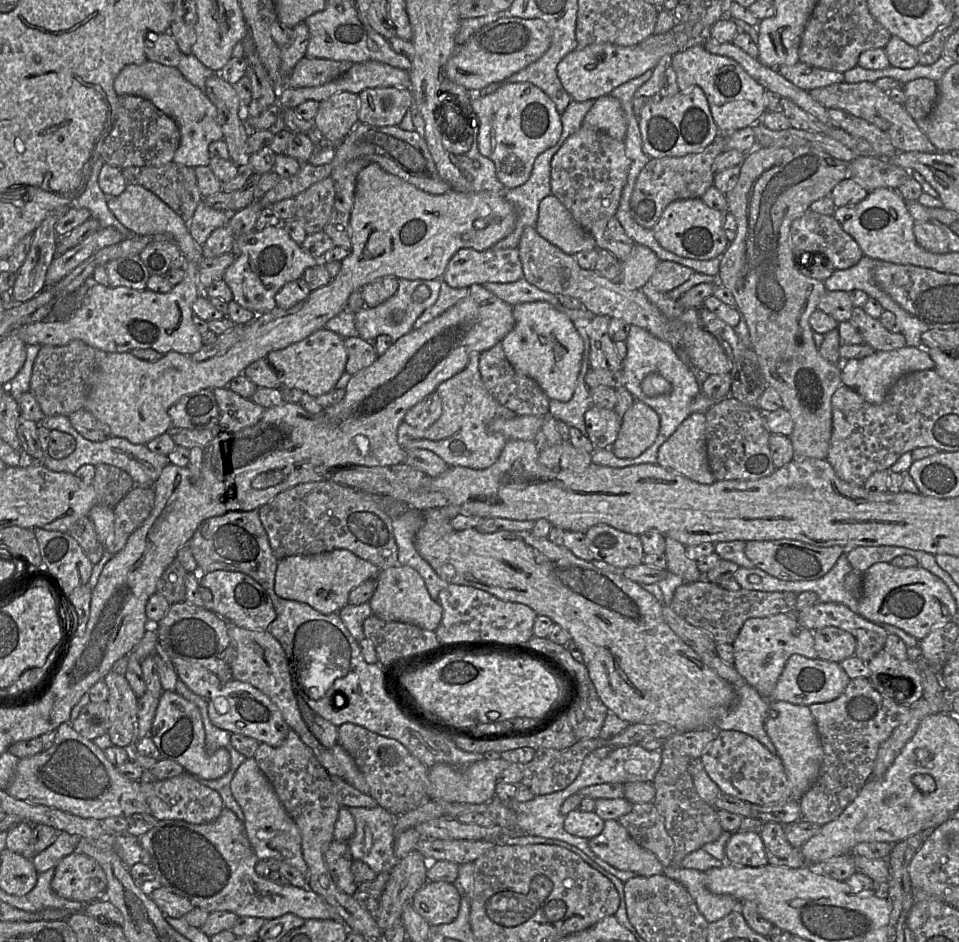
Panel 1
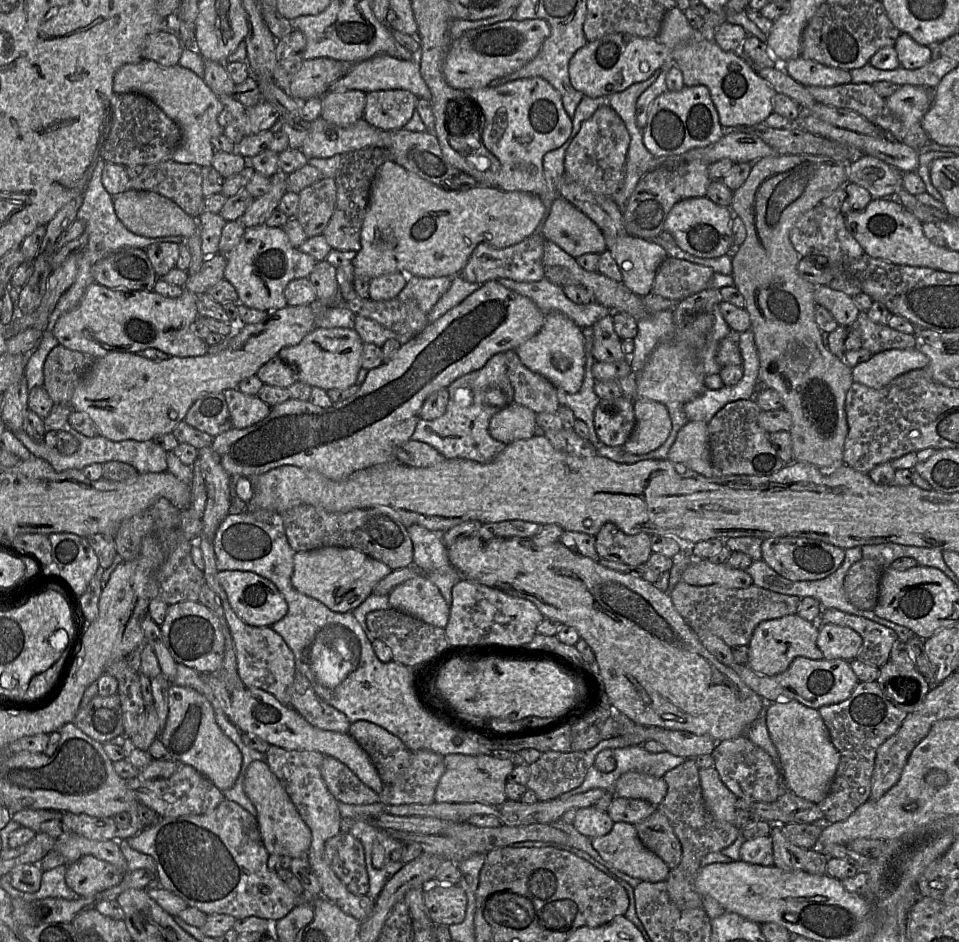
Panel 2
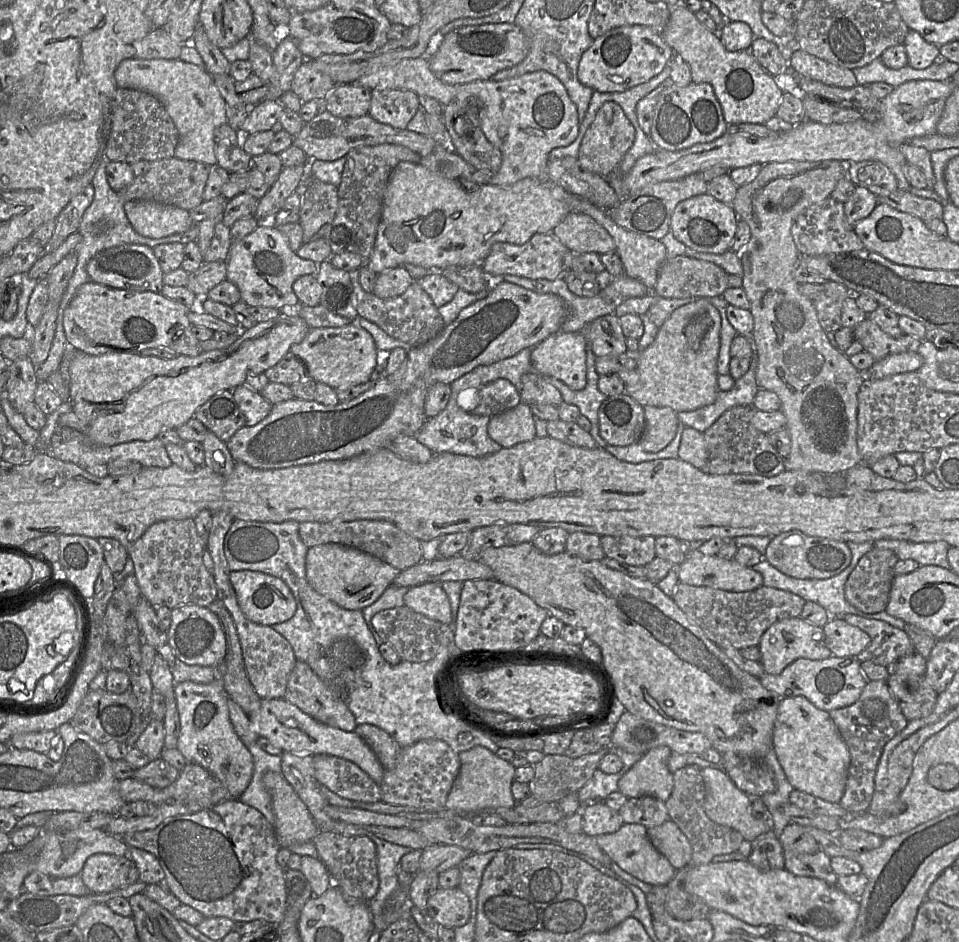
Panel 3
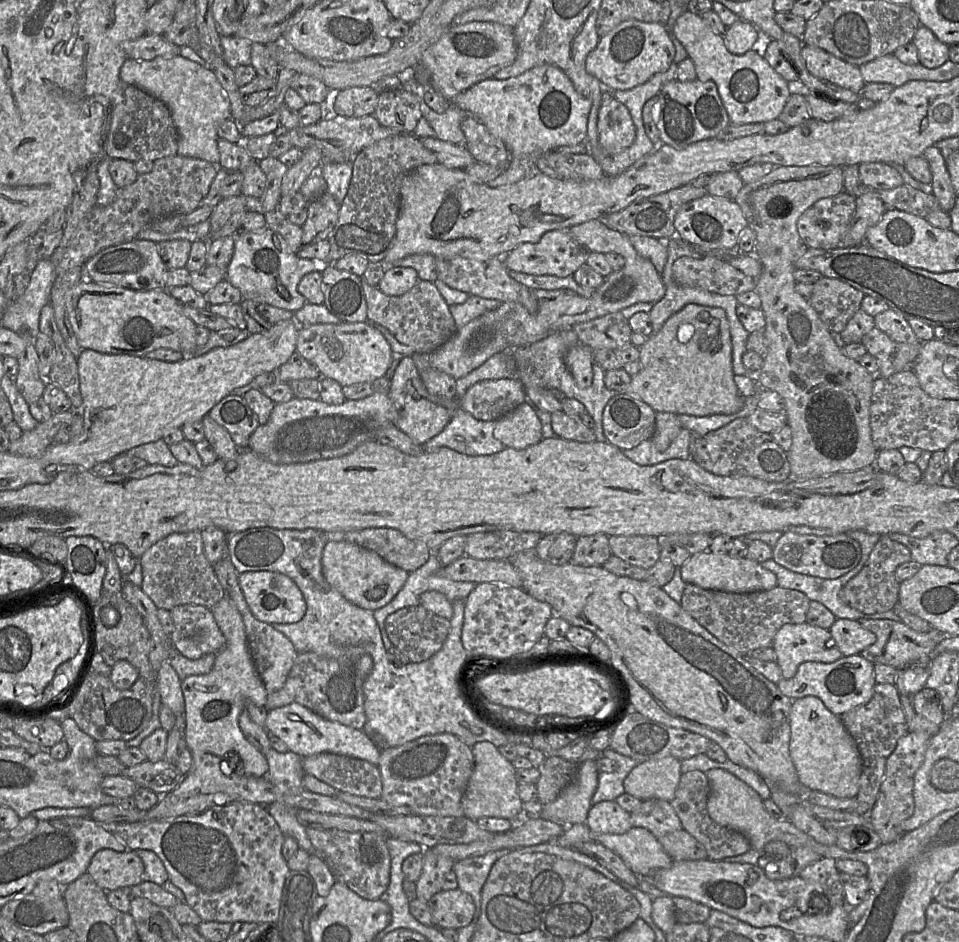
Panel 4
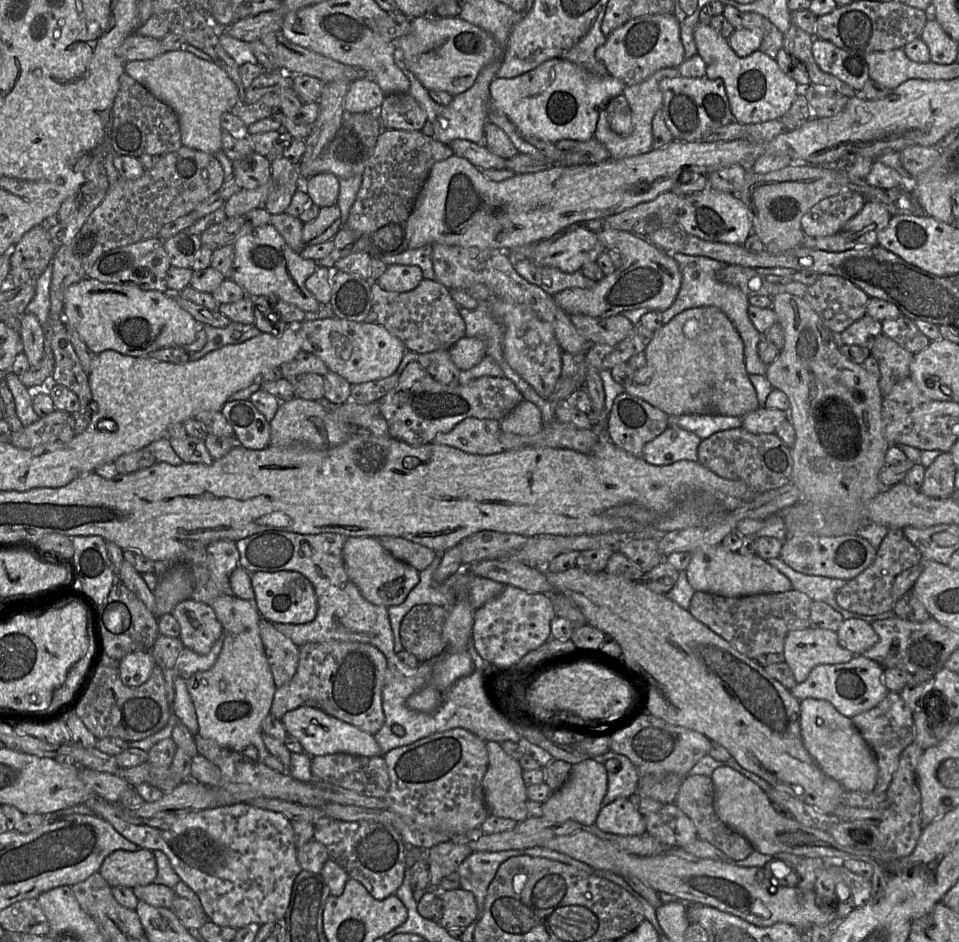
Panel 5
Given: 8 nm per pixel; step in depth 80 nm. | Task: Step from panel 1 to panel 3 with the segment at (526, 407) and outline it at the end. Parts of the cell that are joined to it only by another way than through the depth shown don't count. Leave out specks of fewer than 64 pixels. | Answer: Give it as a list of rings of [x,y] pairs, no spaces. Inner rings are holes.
[[[529,372],[521,378],[522,387],[519,391],[521,403],[527,405],[548,404],[560,406],[563,402],[561,393],[538,372]]]

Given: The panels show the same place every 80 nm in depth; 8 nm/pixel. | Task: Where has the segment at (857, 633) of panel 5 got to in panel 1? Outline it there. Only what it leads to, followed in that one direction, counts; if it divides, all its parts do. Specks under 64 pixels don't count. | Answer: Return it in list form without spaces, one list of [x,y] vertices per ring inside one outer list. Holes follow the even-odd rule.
[[[828,626],[813,631],[813,636],[814,648],[820,659],[840,663],[854,656],[856,640],[845,630]]]

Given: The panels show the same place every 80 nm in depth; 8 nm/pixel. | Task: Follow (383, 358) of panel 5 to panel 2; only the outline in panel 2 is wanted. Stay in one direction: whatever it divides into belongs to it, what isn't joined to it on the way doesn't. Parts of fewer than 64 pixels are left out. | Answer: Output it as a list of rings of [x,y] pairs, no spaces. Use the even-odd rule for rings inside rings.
[[[314,328],[299,344],[281,349],[277,357],[296,369],[299,382],[326,391],[345,389],[356,384],[362,368],[363,344],[355,329]]]

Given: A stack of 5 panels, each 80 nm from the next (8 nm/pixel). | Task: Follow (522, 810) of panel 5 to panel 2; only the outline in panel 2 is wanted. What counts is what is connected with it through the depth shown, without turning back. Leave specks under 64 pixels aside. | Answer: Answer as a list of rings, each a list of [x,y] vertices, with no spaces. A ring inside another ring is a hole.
[[[450,754],[444,757],[444,764],[445,772],[437,785],[435,802],[501,804],[507,800],[505,785],[515,767],[509,759],[499,760],[490,755]]]

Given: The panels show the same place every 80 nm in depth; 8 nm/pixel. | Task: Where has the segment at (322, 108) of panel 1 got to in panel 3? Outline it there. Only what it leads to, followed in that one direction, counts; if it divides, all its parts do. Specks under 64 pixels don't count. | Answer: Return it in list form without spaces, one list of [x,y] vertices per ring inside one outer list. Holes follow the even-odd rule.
[[[343,84],[327,96],[325,111],[339,118],[367,116],[371,103],[371,90],[356,84]]]

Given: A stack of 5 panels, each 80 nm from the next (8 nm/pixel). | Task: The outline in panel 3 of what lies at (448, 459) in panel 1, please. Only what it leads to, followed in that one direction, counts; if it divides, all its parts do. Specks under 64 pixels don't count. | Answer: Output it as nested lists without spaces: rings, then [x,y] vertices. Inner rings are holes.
[[[525,348],[514,356],[475,368],[450,384],[451,395],[446,407],[435,417],[427,419],[415,435],[415,439],[434,454],[452,453],[471,457],[485,457],[498,452],[502,447],[492,440],[487,432],[489,416],[473,414],[471,411],[477,390],[498,379],[510,381],[520,391],[521,378],[533,369],[530,355],[532,348]]]

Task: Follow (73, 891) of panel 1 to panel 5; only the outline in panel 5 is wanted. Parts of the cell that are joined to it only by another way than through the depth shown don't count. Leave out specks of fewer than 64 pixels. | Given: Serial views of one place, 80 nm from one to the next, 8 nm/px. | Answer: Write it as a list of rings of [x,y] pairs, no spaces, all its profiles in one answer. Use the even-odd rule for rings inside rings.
[[[148,849],[116,850],[104,859],[98,873],[111,887],[134,888],[154,881],[157,864],[153,852]]]

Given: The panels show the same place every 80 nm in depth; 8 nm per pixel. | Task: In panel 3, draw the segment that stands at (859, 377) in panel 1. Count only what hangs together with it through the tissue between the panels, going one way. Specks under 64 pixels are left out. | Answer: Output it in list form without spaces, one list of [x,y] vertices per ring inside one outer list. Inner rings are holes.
[[[918,352],[891,354],[875,361],[864,374],[866,378],[882,379],[900,373],[917,372],[922,364],[923,359]]]

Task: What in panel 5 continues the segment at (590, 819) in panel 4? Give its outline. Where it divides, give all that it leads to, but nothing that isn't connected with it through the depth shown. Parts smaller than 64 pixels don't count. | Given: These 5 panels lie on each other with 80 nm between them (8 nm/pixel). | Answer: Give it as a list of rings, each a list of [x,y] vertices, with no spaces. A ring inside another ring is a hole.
[[[619,798],[603,805],[595,825],[603,832],[615,835],[635,836],[647,833],[644,816],[629,798]]]

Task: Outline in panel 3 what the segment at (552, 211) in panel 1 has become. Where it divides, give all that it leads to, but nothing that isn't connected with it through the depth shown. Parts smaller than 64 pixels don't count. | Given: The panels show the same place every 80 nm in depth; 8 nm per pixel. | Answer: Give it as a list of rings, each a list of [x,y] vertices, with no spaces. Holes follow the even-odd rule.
[[[568,213],[554,227],[552,234],[576,255],[615,252],[615,243],[611,235],[592,217],[583,213]]]

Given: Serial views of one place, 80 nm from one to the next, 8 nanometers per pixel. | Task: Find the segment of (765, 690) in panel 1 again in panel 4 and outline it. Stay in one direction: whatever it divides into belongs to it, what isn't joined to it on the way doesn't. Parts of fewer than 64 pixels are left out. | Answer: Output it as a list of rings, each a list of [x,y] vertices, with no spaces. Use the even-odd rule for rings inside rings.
[[[807,622],[783,625],[776,632],[771,647],[783,678],[794,677],[803,662],[832,663],[844,657],[830,641],[832,636],[828,629]]]

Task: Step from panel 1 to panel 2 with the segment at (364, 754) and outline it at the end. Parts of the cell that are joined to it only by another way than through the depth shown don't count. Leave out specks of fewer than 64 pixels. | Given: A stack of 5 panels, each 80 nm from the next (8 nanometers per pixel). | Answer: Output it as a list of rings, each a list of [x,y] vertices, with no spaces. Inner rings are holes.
[[[362,720],[351,723],[348,734],[367,753],[384,785],[403,779],[411,764],[412,752],[399,738]]]

